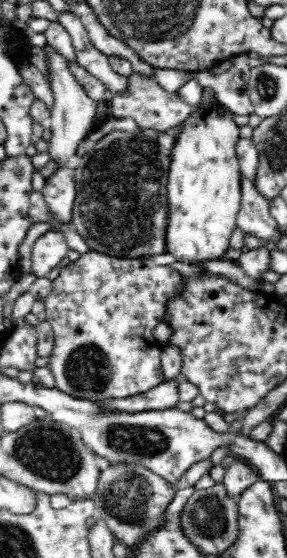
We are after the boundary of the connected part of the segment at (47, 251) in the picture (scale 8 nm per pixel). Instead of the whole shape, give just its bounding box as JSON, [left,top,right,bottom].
[30,229,69,278]

